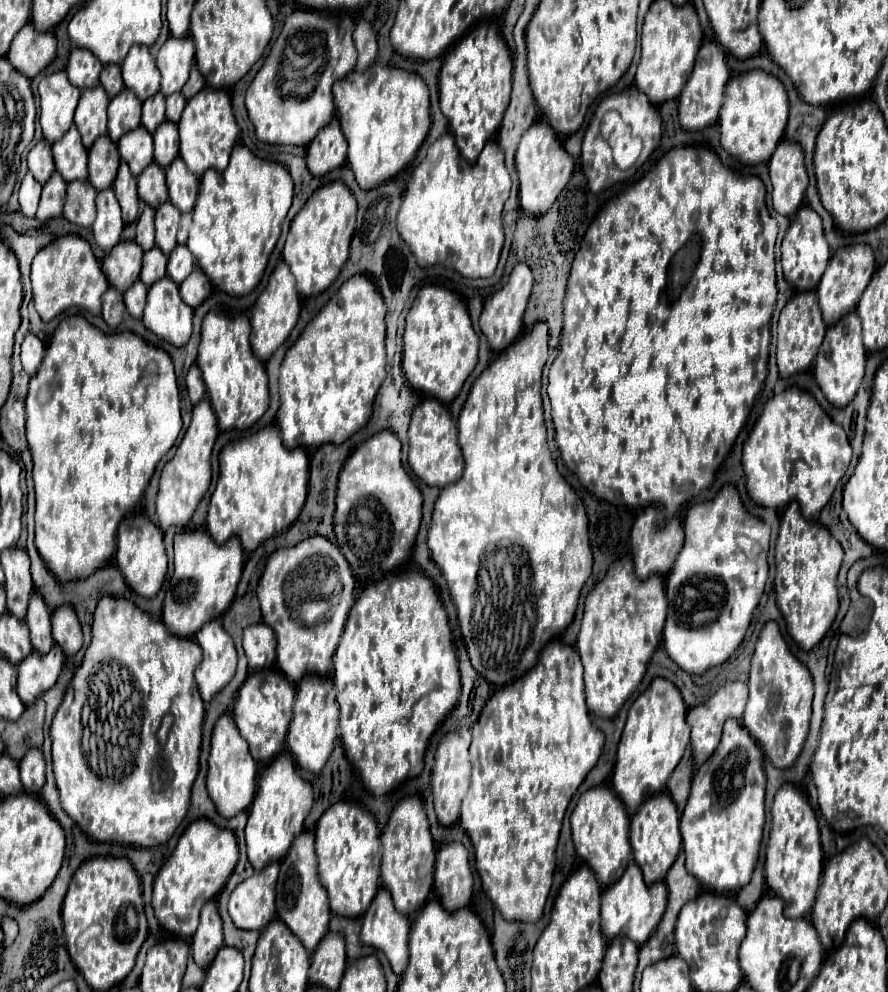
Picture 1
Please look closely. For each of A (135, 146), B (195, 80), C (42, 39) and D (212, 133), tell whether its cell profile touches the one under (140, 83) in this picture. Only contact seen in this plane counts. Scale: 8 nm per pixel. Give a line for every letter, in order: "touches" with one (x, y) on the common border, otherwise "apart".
A: apart
B: apart
C: apart
D: apart

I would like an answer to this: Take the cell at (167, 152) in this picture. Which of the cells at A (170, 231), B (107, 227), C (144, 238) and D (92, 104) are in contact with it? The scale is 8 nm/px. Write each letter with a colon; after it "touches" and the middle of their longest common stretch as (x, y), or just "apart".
A: apart
B: apart
C: apart
D: apart

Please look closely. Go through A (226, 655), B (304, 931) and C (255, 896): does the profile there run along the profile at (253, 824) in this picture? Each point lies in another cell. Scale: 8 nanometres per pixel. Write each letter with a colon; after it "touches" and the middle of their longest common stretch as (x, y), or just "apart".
A: apart
B: touches (291, 846)
C: touches (266, 865)

